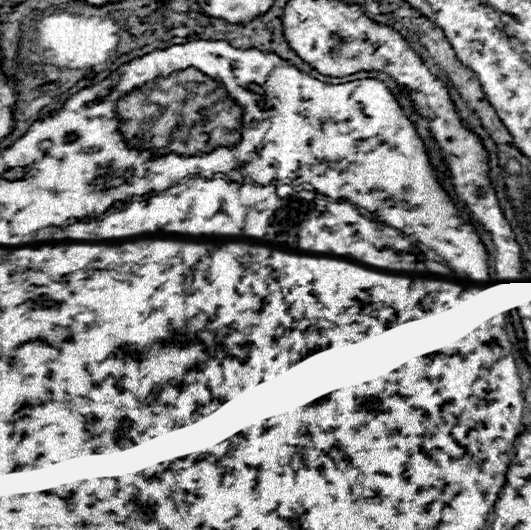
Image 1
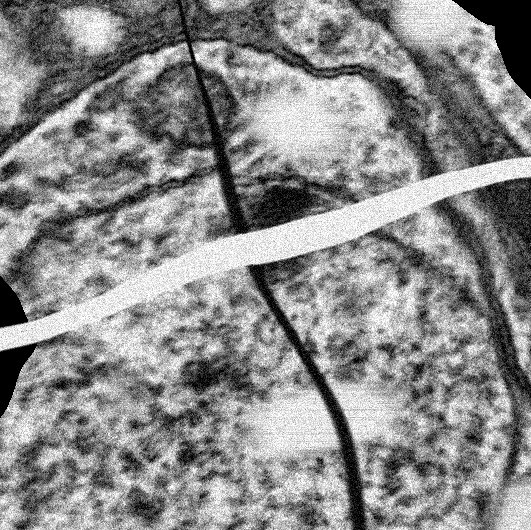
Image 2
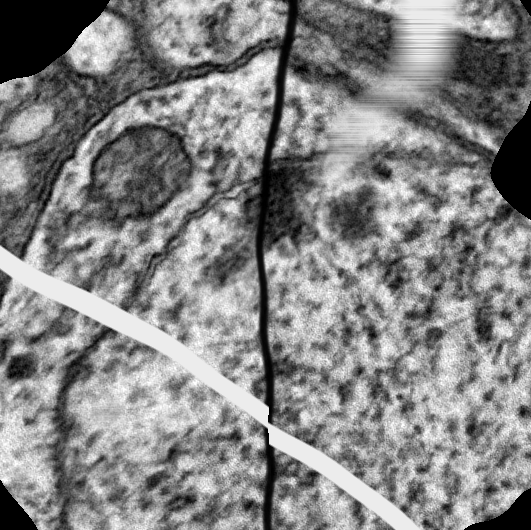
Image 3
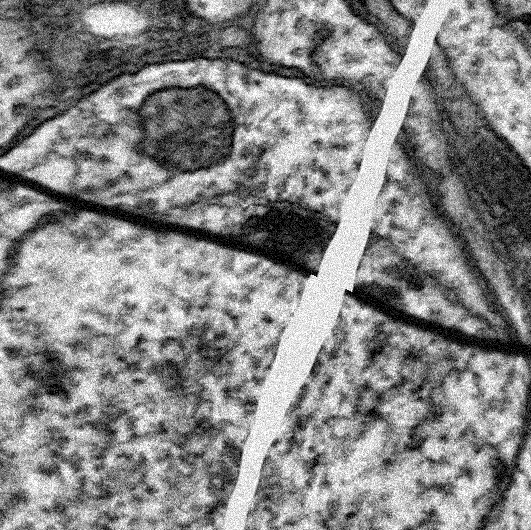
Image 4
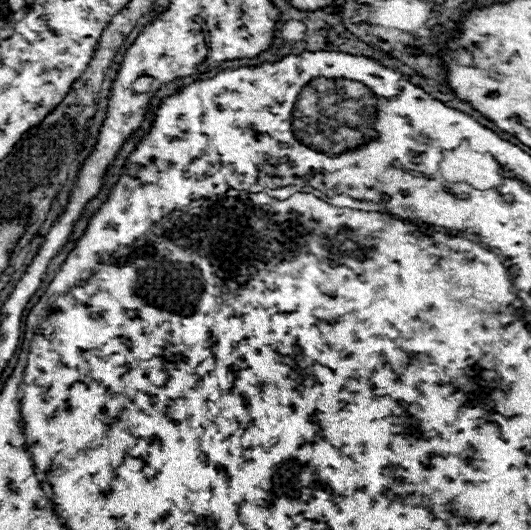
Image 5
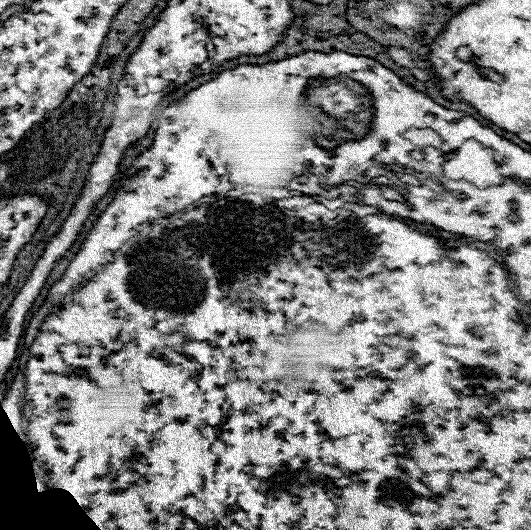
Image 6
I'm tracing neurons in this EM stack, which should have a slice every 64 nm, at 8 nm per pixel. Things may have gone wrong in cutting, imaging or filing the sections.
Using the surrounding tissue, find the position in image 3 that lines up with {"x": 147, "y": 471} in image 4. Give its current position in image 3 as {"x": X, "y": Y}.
{"x": 278, "y": 513}

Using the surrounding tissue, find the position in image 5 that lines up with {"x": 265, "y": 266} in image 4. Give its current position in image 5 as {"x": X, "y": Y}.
{"x": 256, "y": 286}

